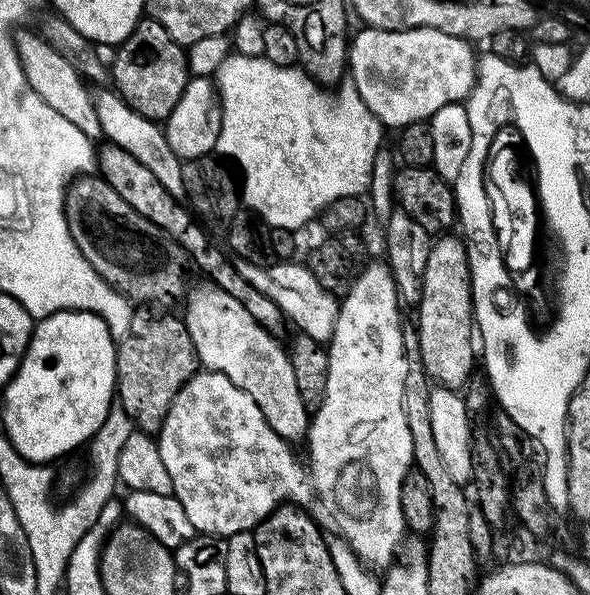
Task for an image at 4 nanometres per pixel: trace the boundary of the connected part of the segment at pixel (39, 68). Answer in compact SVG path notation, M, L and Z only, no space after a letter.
M37 30L21 31L17 32L16 42L28 85L32 85L32 89L36 89L36 93L40 93L43 101L52 105L52 109L56 109L60 117L72 121L72 125L76 125L80 133L84 133L92 141L97 140L102 135L102 126L100 117L96 115L94 97L87 81L76 69L72 69L72 65L68 65L68 61L64 61L64 57L60 57L60 53L56 53L56 49L52 49L52 45L45 43Z

